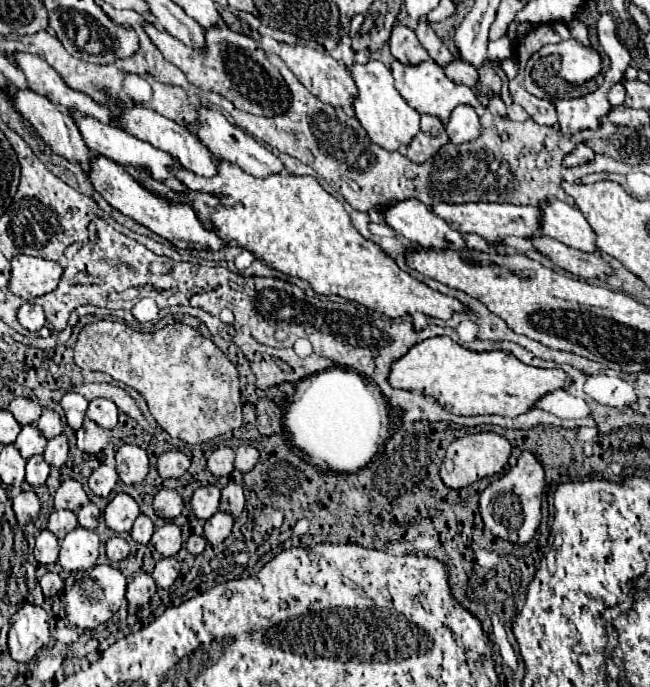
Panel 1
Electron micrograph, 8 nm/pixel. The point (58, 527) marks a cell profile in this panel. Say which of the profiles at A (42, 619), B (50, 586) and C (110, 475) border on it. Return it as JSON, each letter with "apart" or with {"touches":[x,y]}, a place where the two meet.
{"A":"apart","B":"apart","C":"apart"}

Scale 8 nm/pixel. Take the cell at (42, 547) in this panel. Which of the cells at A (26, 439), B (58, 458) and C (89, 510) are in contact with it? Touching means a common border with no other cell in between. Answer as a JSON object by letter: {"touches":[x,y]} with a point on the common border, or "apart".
{"A":"apart","B":"apart","C":"apart"}

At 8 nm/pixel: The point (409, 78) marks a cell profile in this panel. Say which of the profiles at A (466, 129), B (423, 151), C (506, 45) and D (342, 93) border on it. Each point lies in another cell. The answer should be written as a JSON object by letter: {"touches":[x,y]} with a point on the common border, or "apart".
{"A":{"touches":[465,104]},"B":{"touches":[433,116]},"C":"apart","D":"apart"}

